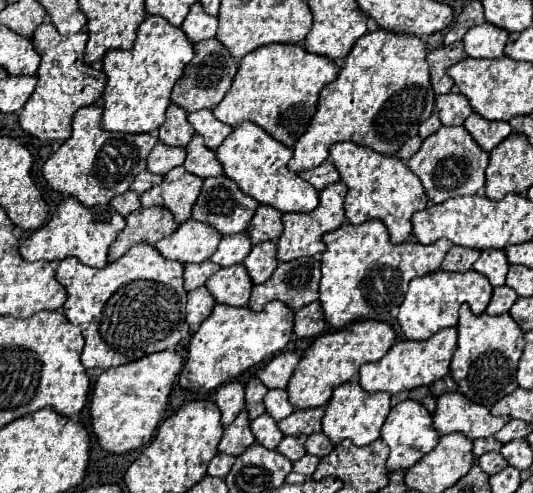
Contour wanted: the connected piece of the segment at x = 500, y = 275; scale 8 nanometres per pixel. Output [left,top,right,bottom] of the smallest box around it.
[473,249,509,287]

